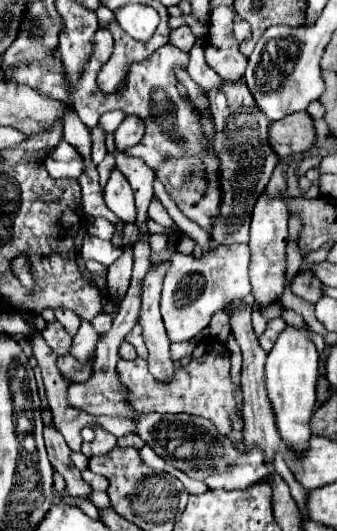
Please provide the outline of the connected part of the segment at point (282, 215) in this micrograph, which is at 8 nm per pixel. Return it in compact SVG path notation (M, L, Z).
M262 194L262 200L254 206L252 212L252 228L250 228L250 250L252 250L252 264L250 264L250 282L252 294L258 308L266 308L274 304L286 288L286 244L288 244L288 212L282 200L270 200Z

